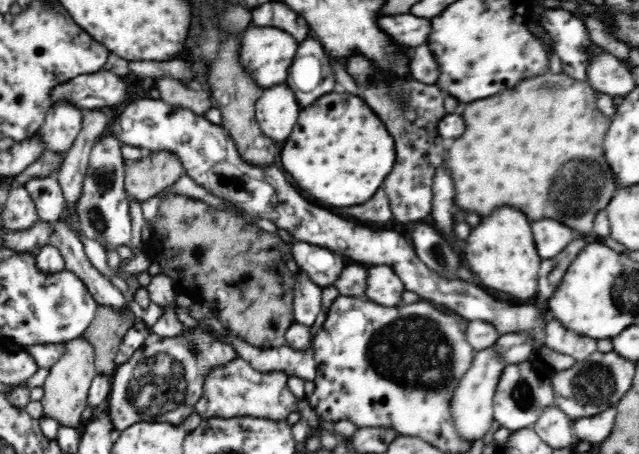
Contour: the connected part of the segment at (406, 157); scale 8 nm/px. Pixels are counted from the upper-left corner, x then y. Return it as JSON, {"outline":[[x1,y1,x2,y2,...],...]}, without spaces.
{"outline":[[353,55,348,63,347,73,356,80,360,95,373,108,373,112,379,114,389,134,395,138,397,160,393,172,389,172,383,182,383,188,391,202,392,220,398,224,424,220,431,212,431,184,435,170,437,166,441,166,447,151,445,142,437,132,437,122,445,116,444,91,438,85,423,84,415,79,402,83,387,83,383,75,376,72,363,55]]}

